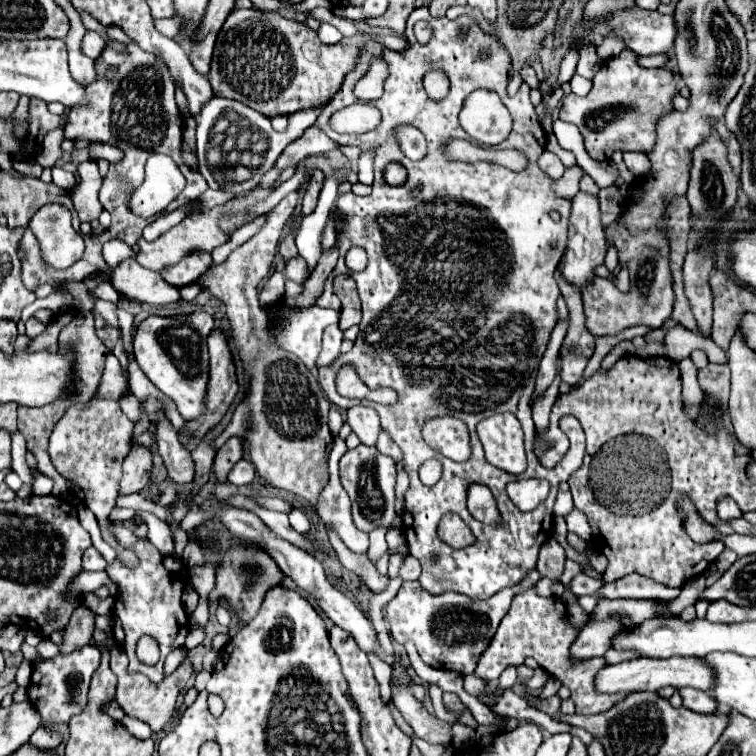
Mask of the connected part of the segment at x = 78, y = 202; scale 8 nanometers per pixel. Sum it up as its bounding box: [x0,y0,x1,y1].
[69,162,103,222]

